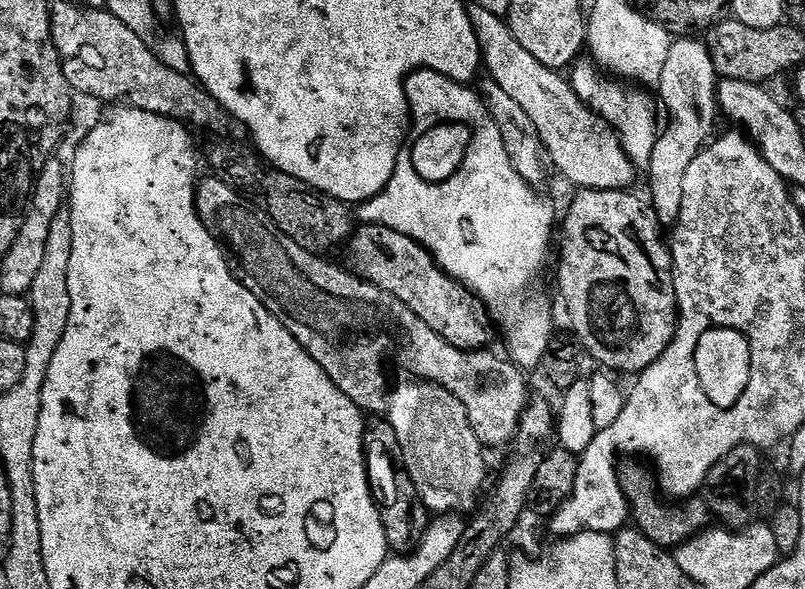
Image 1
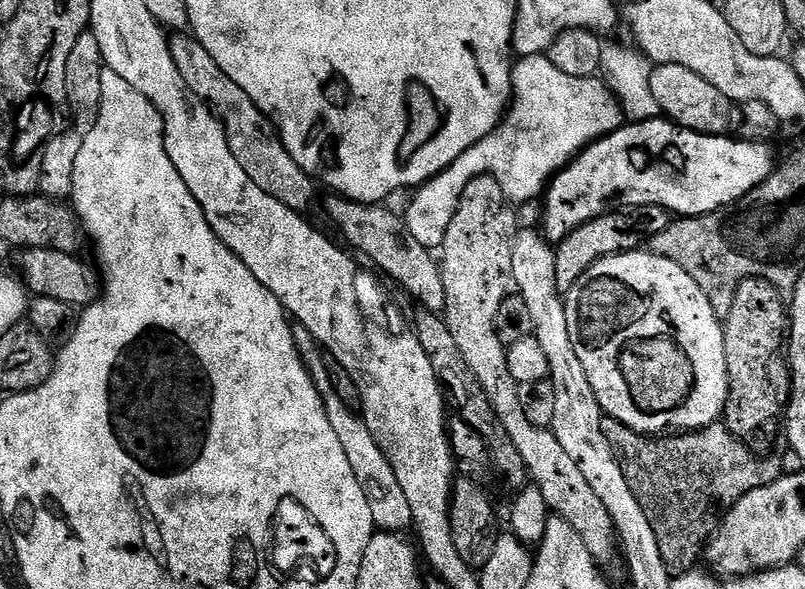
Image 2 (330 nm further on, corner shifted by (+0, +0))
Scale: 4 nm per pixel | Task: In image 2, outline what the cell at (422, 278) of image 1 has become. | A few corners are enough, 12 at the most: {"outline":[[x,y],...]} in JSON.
{"outline":[[665,208],[607,212],[555,249],[558,290],[590,266],[643,249],[669,223]]}

